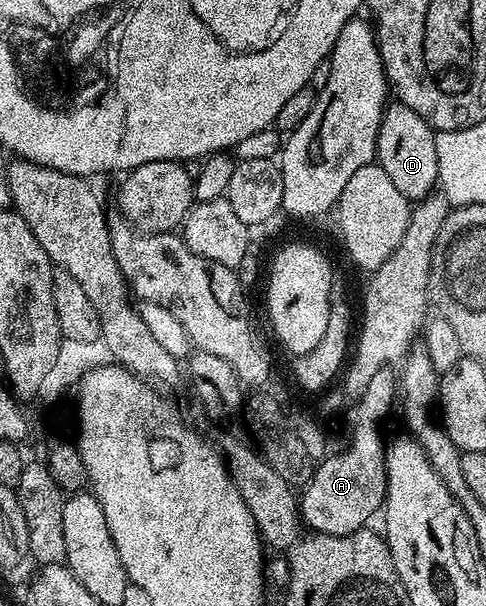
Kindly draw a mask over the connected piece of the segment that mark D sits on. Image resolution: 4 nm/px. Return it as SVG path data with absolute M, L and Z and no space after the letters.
M391 102L384 108L383 121L379 127L377 146L375 147L377 163L380 168L385 170L385 174L389 174L389 182L393 182L393 186L397 186L397 190L401 190L401 194L409 202L423 200L431 192L436 191L439 183L439 176L435 135L435 129L431 128L421 118L421 114L409 110L409 106L405 106L398 102Z

